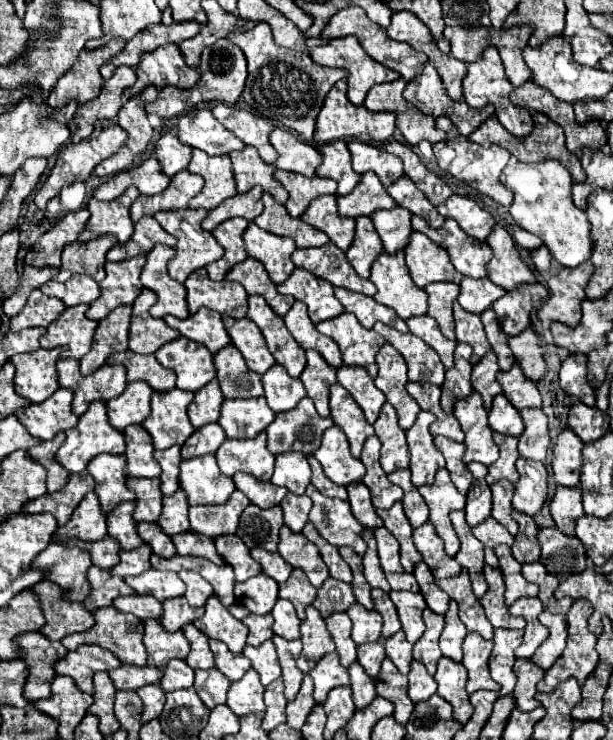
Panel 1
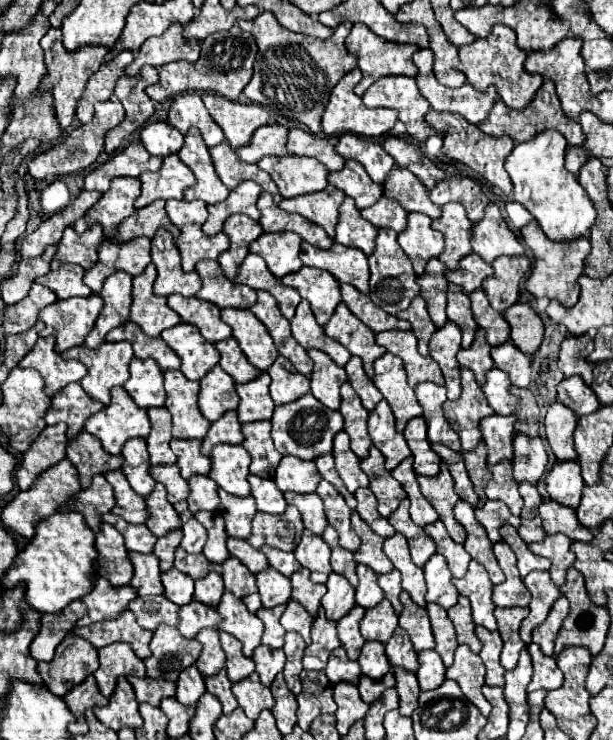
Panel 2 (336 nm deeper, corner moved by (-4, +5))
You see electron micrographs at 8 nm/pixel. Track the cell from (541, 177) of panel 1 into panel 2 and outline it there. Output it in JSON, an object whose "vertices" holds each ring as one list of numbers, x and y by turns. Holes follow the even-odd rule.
{"vertices":[[545,130,533,140,517,144,505,160,505,170,509,172,515,186,513,200,533,214,545,236,553,242,573,242,587,236,597,218,597,212,589,202,583,186,573,174,565,170,565,152,565,138,557,130]]}

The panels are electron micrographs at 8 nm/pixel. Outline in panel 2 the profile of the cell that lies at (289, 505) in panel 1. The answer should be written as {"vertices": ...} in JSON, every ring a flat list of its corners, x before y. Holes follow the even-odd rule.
{"vertices":[[285,492,285,500,299,508,303,524,309,532,321,534,327,526,327,518,323,512,323,500,317,494,297,494,297,492]]}

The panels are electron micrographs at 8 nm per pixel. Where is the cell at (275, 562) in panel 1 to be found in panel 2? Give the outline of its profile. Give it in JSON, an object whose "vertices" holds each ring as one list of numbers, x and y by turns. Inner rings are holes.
{"vertices":[[263,546,261,552,267,556,269,566,275,568,277,572,281,572,281,574,287,576,287,578,289,578,291,574,295,574,295,572,301,568,301,564,295,560,293,552,283,552,283,550,271,548,271,546]]}

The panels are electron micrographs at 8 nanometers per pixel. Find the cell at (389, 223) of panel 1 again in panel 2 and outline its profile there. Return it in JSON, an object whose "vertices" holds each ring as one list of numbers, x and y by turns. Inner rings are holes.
{"vertices":[[383,196,377,204,361,210,361,214,377,228,393,228,395,232,403,232,407,228,407,210,387,196]]}

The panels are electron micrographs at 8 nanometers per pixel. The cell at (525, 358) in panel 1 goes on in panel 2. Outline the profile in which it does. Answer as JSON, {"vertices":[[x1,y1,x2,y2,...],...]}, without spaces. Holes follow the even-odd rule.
{"vertices":[[513,304,503,312,511,326,511,342,527,356,533,356,543,342,543,322,529,304]]}

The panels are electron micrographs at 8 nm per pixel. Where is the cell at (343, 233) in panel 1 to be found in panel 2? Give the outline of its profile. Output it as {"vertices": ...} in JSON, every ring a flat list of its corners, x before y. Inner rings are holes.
{"vertices":[[329,184,321,192,283,200,279,206,283,206,283,210,287,210,287,212,301,214,309,222,321,226,331,238,335,238,335,226,337,226,339,206,343,204,343,198,345,198,345,194,339,188]]}

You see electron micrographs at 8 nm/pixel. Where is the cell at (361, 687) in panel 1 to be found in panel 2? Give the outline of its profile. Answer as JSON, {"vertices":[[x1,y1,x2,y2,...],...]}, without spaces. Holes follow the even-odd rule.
{"vertices":[[389,672,385,678,381,678,381,680,373,680,373,678,367,678,367,676,361,676,359,678,359,694,361,694,361,698,367,702,367,704,371,704,371,702,375,702,387,688,393,688,395,686,395,678,393,678,393,672]]}

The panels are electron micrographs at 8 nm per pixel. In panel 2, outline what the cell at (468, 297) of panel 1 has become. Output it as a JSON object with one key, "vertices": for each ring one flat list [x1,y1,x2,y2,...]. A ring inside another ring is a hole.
{"vertices":[[469,254,461,260,457,270,447,270,445,276,451,284,459,284,467,294,471,294,473,290,481,288,481,282,493,274,491,264,487,264,483,258,479,258,477,254]]}

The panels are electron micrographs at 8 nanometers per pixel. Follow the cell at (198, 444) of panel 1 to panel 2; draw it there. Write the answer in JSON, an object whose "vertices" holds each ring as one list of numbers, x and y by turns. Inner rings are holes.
{"vertices":[[235,412,223,414,219,420,211,422,207,436,203,438,201,450,205,456,211,454,211,448,217,444,241,444,243,434,241,434,241,424,237,420]]}

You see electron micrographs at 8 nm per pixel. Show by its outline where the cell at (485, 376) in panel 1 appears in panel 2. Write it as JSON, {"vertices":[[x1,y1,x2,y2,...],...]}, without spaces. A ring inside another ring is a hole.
{"vertices":[[477,330,471,348,459,350,459,354,457,354,457,362,461,364,461,368,469,368,481,386,483,386,483,382,487,382,485,380,487,370,493,368,493,360,489,356,489,350,491,350,491,346,487,344,483,330]]}

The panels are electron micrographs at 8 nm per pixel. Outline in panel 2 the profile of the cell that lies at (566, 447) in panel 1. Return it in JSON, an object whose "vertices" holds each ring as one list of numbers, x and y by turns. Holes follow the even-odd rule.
{"vertices":[[555,402,549,406,545,416,545,432,547,442,557,456,557,460,577,460,577,452,573,448,573,432,577,426,577,414,567,406]]}

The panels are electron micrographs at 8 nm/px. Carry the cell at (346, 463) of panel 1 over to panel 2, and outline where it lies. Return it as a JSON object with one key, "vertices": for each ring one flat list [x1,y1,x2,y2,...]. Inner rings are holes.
{"vertices":[[339,432,333,440,333,458,337,464,337,472,349,492,355,492,361,486,369,486,367,474,363,474,363,470,359,468,359,458,351,452,349,436,345,432]]}

